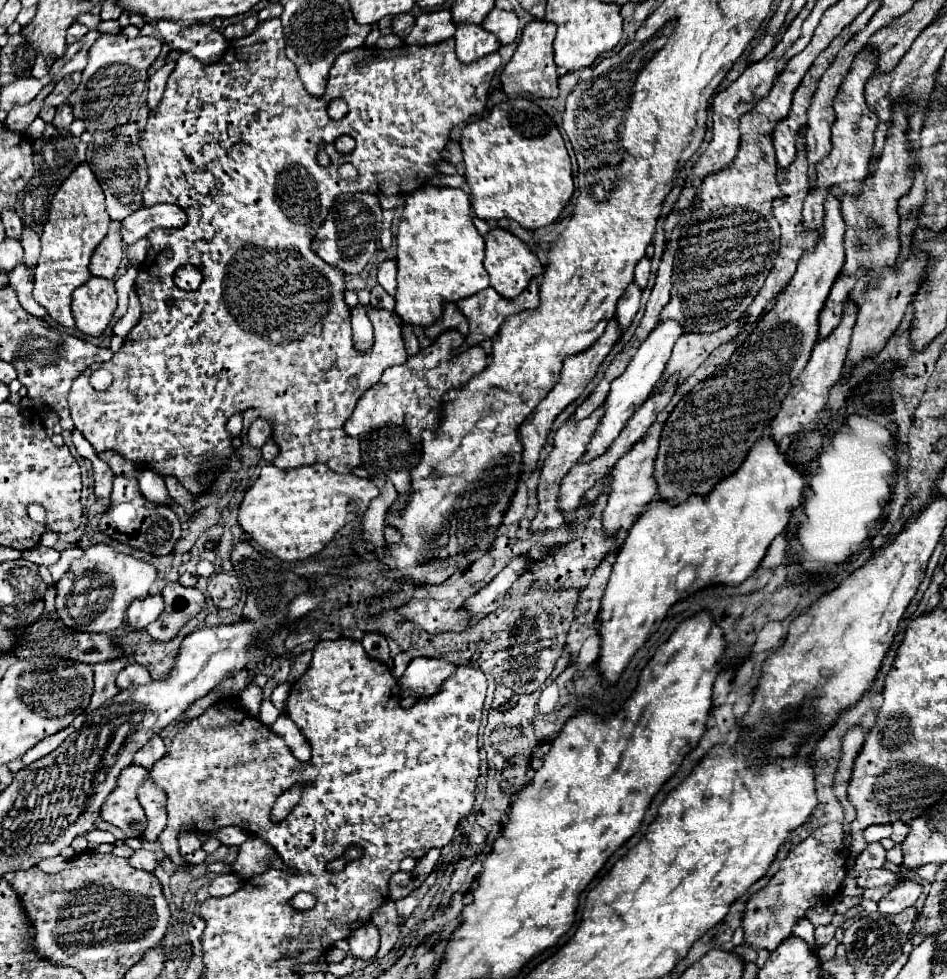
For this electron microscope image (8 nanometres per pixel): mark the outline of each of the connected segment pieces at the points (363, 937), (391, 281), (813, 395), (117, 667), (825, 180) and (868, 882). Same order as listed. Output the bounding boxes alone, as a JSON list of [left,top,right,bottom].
[[348,922,380,960],[378,260,396,296],[772,300,858,442],[90,656,130,708],[804,50,878,232],[858,868,898,888]]

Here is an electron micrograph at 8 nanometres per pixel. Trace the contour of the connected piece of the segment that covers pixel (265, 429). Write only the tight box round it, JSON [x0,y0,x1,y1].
[248,418,272,448]

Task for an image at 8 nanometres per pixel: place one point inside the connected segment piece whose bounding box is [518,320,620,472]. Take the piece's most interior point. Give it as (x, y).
(578, 370)

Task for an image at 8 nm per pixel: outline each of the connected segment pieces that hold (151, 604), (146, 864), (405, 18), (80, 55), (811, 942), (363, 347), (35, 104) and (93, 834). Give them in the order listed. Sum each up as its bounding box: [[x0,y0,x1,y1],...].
[[126,594,164,630],[130,848,158,872],[392,14,414,34],[50,30,100,82],[794,918,816,948],[350,306,374,352],[4,84,54,132],[85,829,116,846]]

